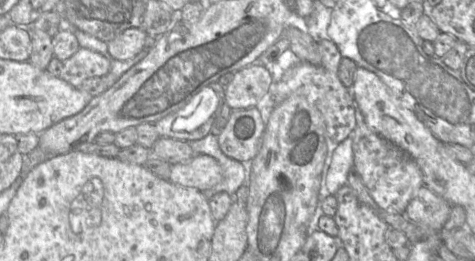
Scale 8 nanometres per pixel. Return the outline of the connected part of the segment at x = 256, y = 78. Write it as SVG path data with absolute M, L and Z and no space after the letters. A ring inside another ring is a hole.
M256 62L234 73L233 79L225 87L224 103L232 110L256 107L263 103L273 82L269 70Z

